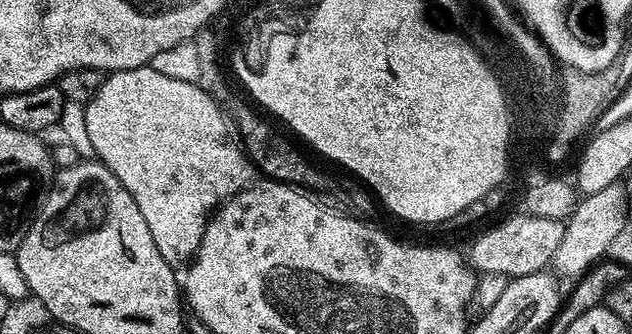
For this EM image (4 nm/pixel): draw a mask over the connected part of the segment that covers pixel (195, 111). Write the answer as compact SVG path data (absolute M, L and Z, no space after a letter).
M149 67L120 69L111 72L103 80L102 86L96 91L94 98L85 104L88 135L92 138L94 157L108 166L112 175L116 175L116 179L120 179L120 183L124 183L128 195L132 195L132 199L136 199L136 207L140 207L140 215L144 215L144 223L148 223L148 232L156 243L156 251L160 251L160 255L164 255L166 262L175 267L185 266L193 258L194 252L200 247L200 239L204 235L206 223L211 214L223 203L229 201L234 194L245 189L252 181L252 177L250 177L252 165L244 152L243 146L241 144L232 146L230 141L226 140L226 132L223 132L222 125L222 119L225 116L223 106L219 102L218 106L206 93L209 92L201 85L180 83L180 79L168 79L168 75L160 75L160 71Z

